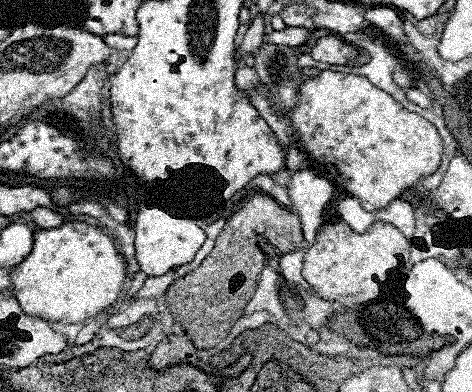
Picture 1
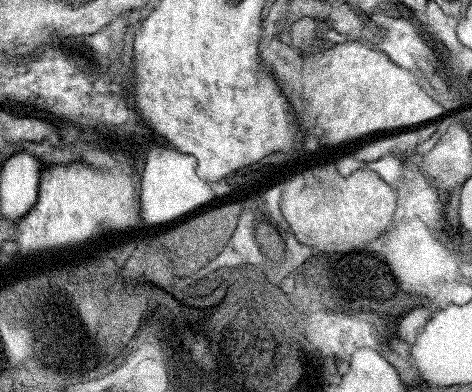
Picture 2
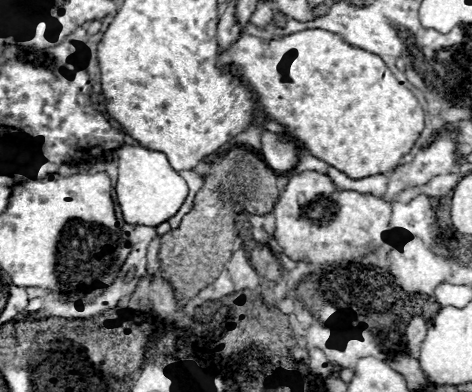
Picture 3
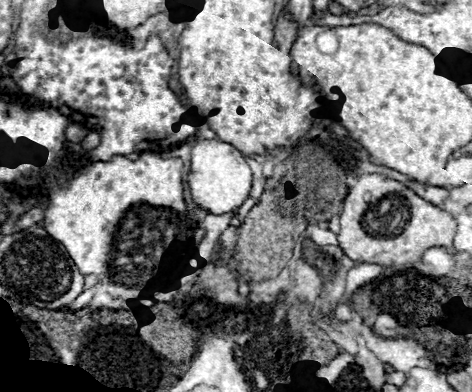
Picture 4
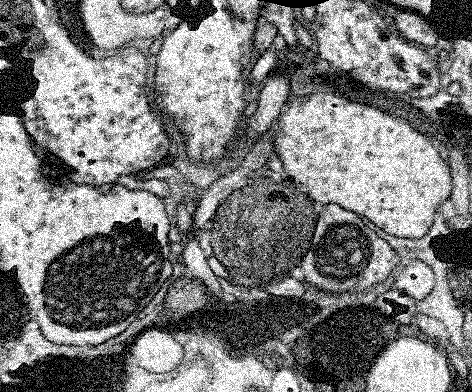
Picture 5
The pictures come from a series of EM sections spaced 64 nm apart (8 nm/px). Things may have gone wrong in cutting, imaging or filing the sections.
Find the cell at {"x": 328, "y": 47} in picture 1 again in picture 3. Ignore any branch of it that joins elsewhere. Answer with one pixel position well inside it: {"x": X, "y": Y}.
{"x": 300, "y": 10}

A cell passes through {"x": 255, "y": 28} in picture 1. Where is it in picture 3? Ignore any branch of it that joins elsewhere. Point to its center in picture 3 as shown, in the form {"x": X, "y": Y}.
{"x": 228, "y": 30}

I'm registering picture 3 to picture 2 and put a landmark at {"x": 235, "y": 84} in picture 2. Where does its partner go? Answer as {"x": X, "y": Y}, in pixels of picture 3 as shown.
{"x": 198, "y": 77}

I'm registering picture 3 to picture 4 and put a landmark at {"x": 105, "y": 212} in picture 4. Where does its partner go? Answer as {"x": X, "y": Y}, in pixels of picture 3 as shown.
{"x": 39, "y": 229}

